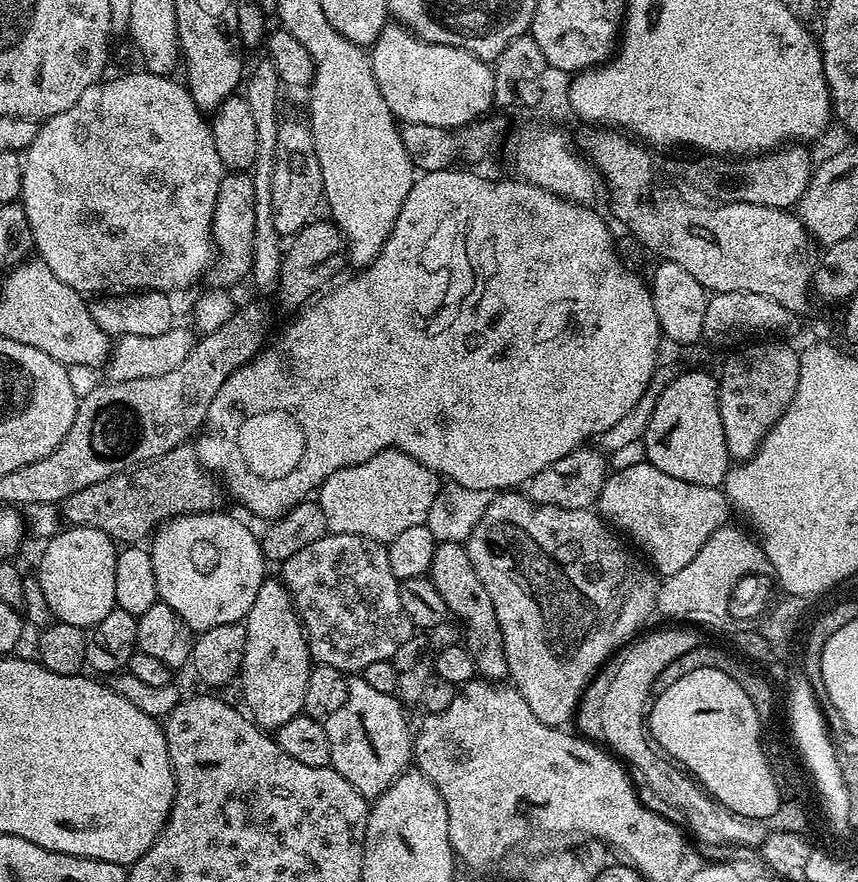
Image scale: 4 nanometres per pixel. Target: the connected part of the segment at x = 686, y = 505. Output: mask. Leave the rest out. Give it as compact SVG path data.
M647 462L628 464L617 472L615 469L609 475L608 481L602 486L598 512L609 525L617 529L625 528L632 535L631 543L647 557L651 567L661 577L678 574L678 570L682 570L682 566L686 566L686 562L690 562L690 558L694 558L694 554L702 550L702 542L706 542L706 538L710 538L714 530L718 530L730 520L728 498L720 488L694 486L694 482L682 482L682 478L670 478L670 474L662 474L662 470Z

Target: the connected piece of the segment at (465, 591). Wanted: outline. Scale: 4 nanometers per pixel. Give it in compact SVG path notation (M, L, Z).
M454 541L437 543L430 579L438 594L442 594L442 602L446 602L448 612L463 628L463 646L470 650L470 658L474 658L477 677L493 682L507 681L509 674L506 646L502 642L502 626L498 626L494 602L490 602L490 594L486 594L486 586L482 586L482 578L478 578L474 562L470 562L467 547Z

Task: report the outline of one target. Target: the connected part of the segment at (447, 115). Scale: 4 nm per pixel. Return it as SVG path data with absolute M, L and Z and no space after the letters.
M388 28L376 39L370 48L372 73L378 82L386 106L390 106L392 115L404 124L422 126L442 126L443 128L462 128L483 117L488 107L493 107L494 76L489 61L479 60L474 54L458 46L431 44L411 32L400 28Z

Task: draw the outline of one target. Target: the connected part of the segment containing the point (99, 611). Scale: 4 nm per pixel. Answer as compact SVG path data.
M65 527L43 545L38 579L53 617L59 623L90 629L116 607L114 566L117 541L97 528Z

